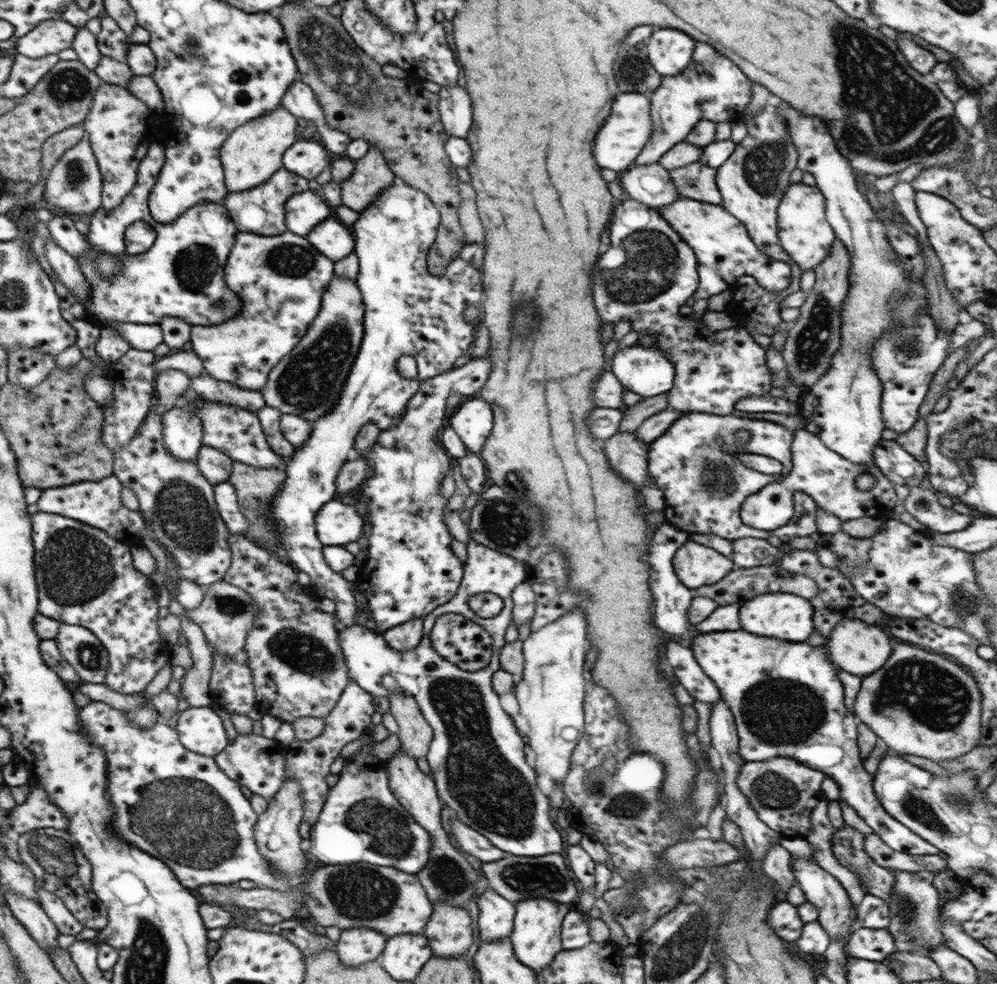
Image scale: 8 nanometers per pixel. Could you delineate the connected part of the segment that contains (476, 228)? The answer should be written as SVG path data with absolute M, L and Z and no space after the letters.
M459 182L459 193L461 196L458 207L459 223L463 228L465 240L470 243L483 244L485 246L485 230L483 222L477 211L476 193L471 183Z

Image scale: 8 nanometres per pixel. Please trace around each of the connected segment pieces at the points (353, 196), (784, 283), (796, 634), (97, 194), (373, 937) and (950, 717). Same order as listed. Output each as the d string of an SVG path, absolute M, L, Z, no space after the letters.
M370 146L367 153L362 160L354 162L354 172L339 183L343 205L358 213L368 208L380 191L393 183L395 177L380 149Z
M677 198L672 204L658 208L658 212L694 251L698 261L699 285L693 297L710 298L724 292L741 278L754 278L767 292L782 292L791 283L788 263L764 254L748 236L746 227L722 205L698 202L696 199Z
M790 593L760 594L744 602L739 608L739 623L755 636L780 638L786 642L806 642L815 628L810 600Z
M86 134L82 141L65 152L48 173L42 203L47 204L55 213L90 215L101 207L102 187L103 176Z
M366 927L343 929L335 950L344 965L356 968L378 958L384 950L386 939L381 932Z
M893 640L892 654L875 673L861 680L855 716L880 737L891 752L914 755L934 762L954 760L975 747L981 737L981 692L973 676L946 656Z

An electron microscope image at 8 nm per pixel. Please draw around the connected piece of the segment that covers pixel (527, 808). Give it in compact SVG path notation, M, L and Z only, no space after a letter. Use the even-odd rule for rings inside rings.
M474 539L467 542L467 554L458 592L422 618L423 638L412 650L394 650L381 633L364 625L338 628L348 676L373 697L402 693L418 703L433 728L433 739L425 757L437 793L464 824L478 830L494 847L509 855L560 854L564 840L550 821L549 797L538 789L538 770L531 763L527 743L518 733L512 717L502 709L491 681L492 675L501 669L500 651L506 644L505 632L512 621L511 592L525 582L526 564ZM485 592L497 594L503 600L502 610L494 618L482 618L468 606L469 596ZM448 613L460 614L478 623L492 637L493 653L484 669L464 671L434 650L430 632L436 619Z

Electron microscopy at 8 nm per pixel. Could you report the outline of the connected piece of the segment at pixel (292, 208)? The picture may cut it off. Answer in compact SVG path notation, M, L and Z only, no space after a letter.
M310 189L291 196L285 204L285 225L288 231L306 237L307 234L330 216L330 208L323 197Z

